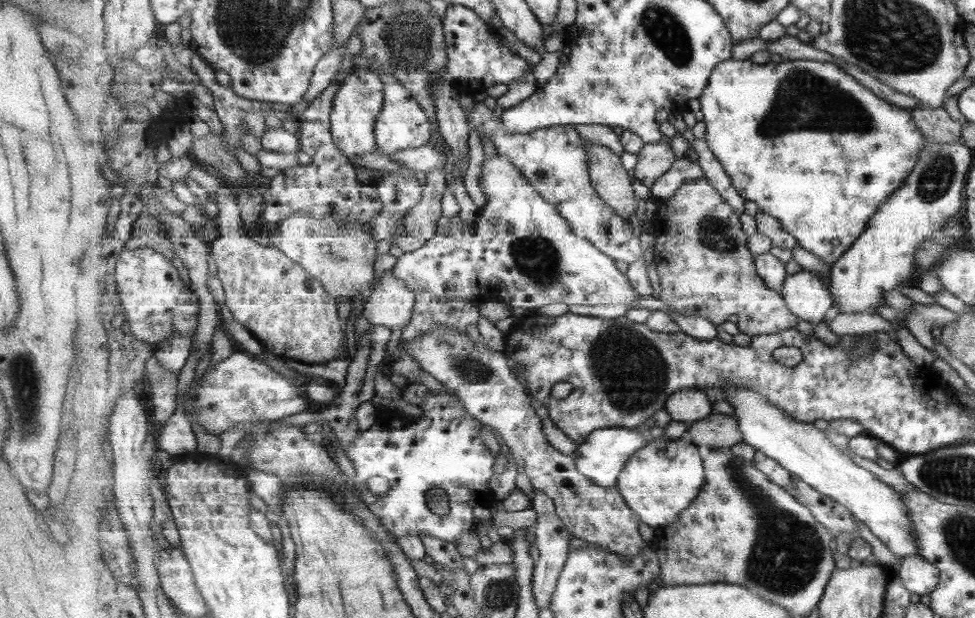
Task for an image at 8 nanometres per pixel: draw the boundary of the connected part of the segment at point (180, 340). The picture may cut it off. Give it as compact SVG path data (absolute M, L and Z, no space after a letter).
M173 333L173 336L169 336L169 340L161 344L161 348L156 352L159 364L167 372L180 376L193 352L193 342L192 338L183 336L183 333Z

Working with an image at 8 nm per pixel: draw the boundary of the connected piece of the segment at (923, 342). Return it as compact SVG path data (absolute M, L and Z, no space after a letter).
M912 301L910 311L903 315L905 318L905 328L913 335L915 340L923 348L936 355L933 348L934 339L931 337L931 326L942 327L955 320L958 315L945 309L937 303L931 305L921 305Z

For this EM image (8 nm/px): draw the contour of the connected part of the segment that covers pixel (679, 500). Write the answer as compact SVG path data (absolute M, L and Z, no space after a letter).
M688 438L650 439L648 445L638 450L624 466L617 487L640 520L653 528L664 530L675 524L680 514L691 506L705 486L705 465L698 445Z

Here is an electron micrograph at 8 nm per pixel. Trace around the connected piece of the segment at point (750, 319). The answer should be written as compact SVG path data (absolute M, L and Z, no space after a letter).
M705 177L685 183L671 198L658 199L657 203L656 243L653 246L661 302L684 316L699 316L718 327L735 314L739 318L739 331L750 338L779 334L799 324L800 318L792 313L783 293L769 288L760 276L739 215Z

